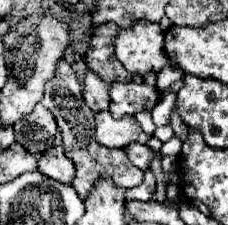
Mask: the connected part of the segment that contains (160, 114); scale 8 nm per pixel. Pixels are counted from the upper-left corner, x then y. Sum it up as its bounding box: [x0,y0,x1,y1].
[151,92,177,126]

